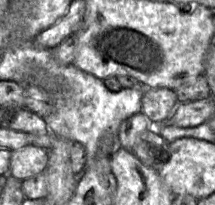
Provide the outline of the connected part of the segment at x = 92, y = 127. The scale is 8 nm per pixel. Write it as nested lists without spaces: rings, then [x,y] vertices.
[[[75,65],[73,67],[62,67],[60,78],[62,78],[62,84],[66,85],[55,89],[69,92],[69,99],[64,106],[58,108],[45,120],[48,129],[52,129],[56,134],[79,142],[84,146],[87,157],[85,168],[87,168],[96,155],[99,139],[103,133],[110,131],[118,136],[121,123],[142,112],[144,90],[122,88],[118,92],[112,92],[104,85],[103,80],[81,71]]]

